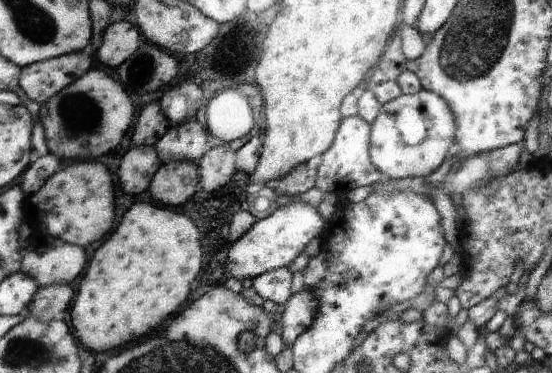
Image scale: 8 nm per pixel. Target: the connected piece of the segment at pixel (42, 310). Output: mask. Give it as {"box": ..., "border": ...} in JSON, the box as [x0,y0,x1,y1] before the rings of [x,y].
{"box":[29,285,77,323],"border":[[[49,285],[41,287],[35,301],[31,303],[29,311],[33,317],[37,317],[43,323],[49,323],[53,319],[67,319],[71,317],[67,311],[71,309],[71,301],[77,297],[69,285]]]}

